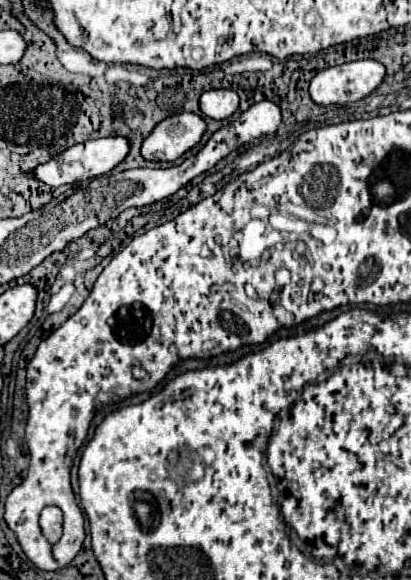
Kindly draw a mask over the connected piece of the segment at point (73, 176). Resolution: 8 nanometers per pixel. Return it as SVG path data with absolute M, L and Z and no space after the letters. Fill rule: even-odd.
M118 135L118 137L104 137L104 139L94 139L94 141L86 141L86 143L78 143L70 149L66 149L64 153L58 155L58 159L52 159L44 165L40 165L34 175L44 181L50 187L58 187L58 185L72 185L78 181L86 181L86 179L94 179L100 175L110 173L118 163L122 163L126 159L126 155L130 153L130 143L126 137Z

